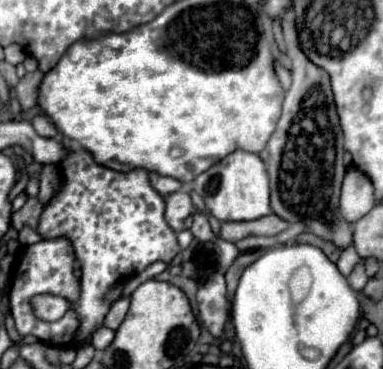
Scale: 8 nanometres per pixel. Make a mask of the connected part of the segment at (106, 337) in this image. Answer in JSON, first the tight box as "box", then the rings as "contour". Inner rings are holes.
{"box":[91,326,115,350],"contour":[[[101,326],[101,328],[99,328],[95,334],[93,334],[91,344],[93,344],[97,350],[105,350],[105,348],[111,344],[113,336],[115,336],[115,332],[113,332],[113,330],[109,330],[109,328]]]}

